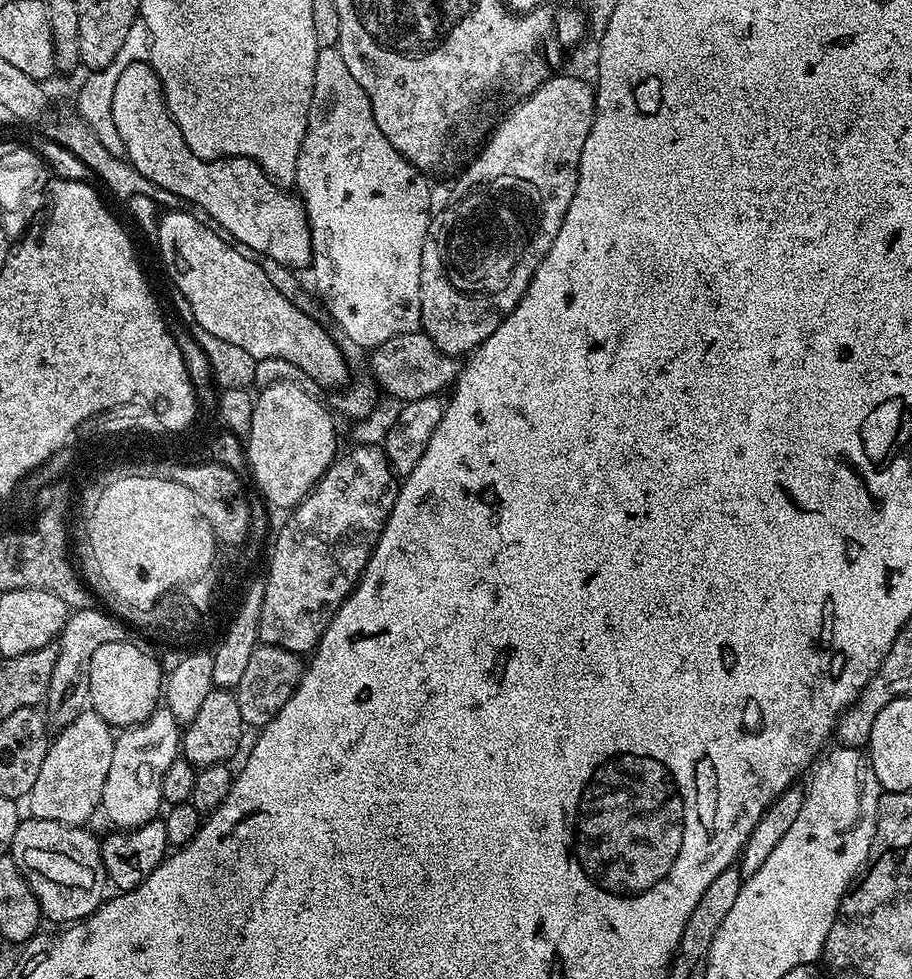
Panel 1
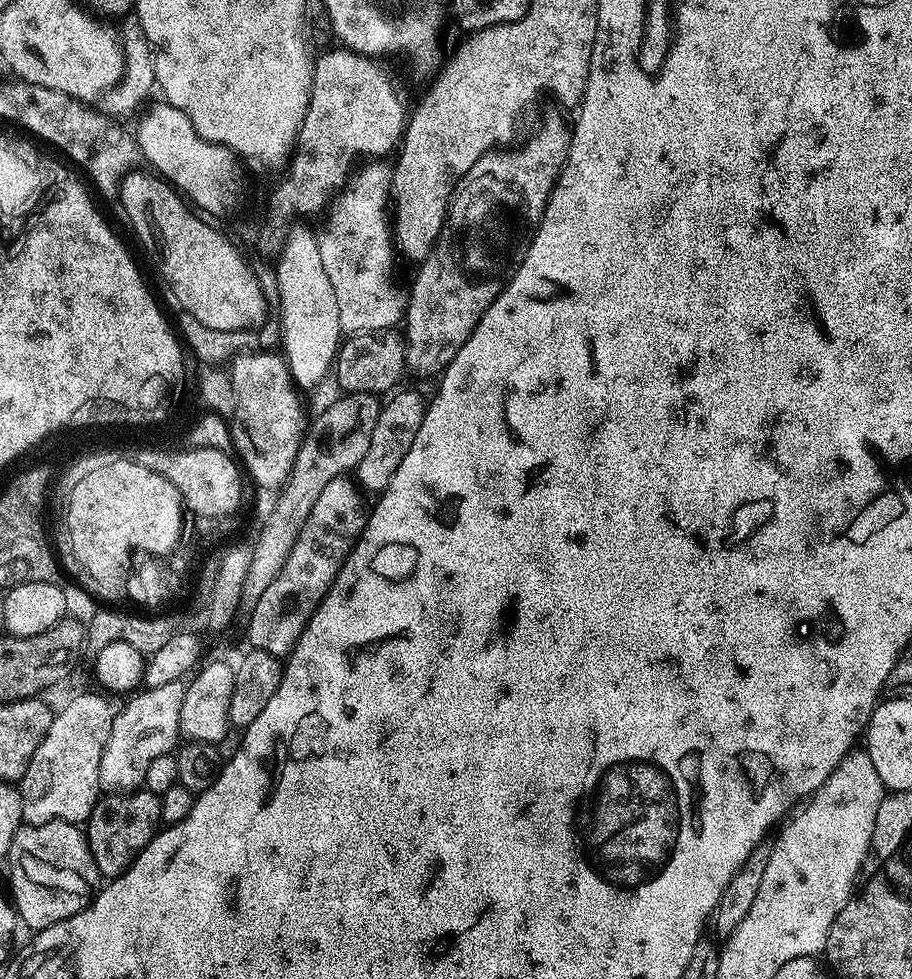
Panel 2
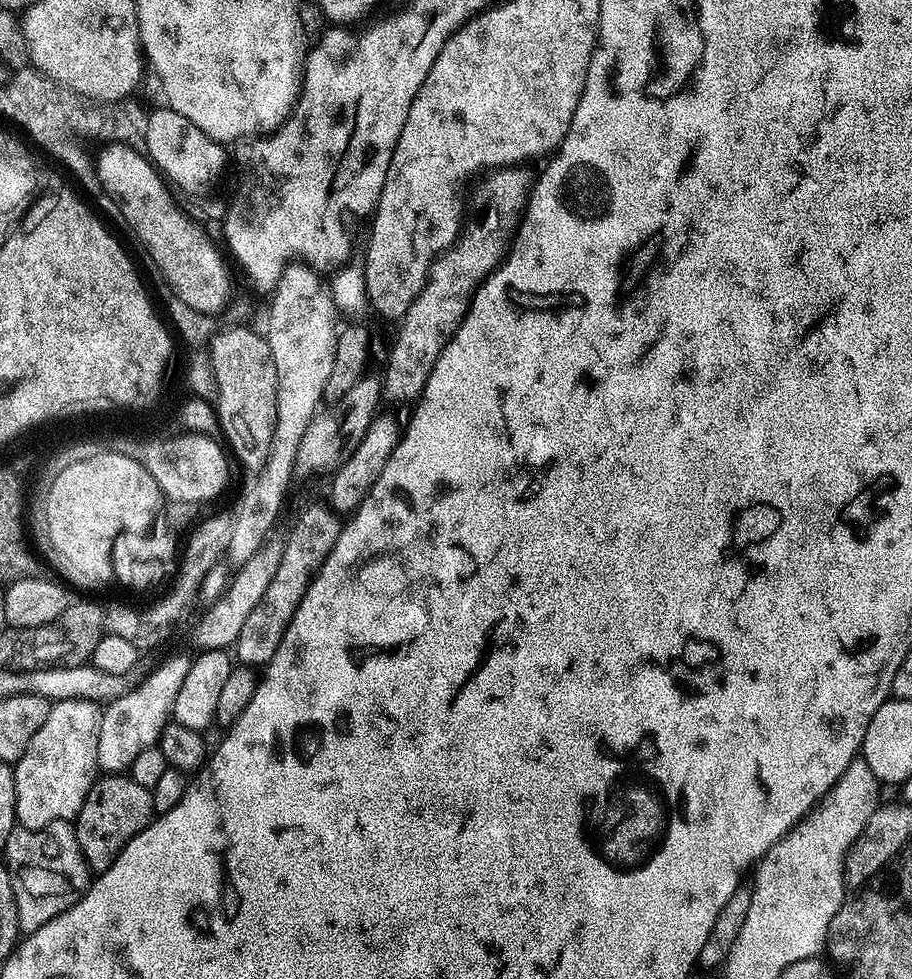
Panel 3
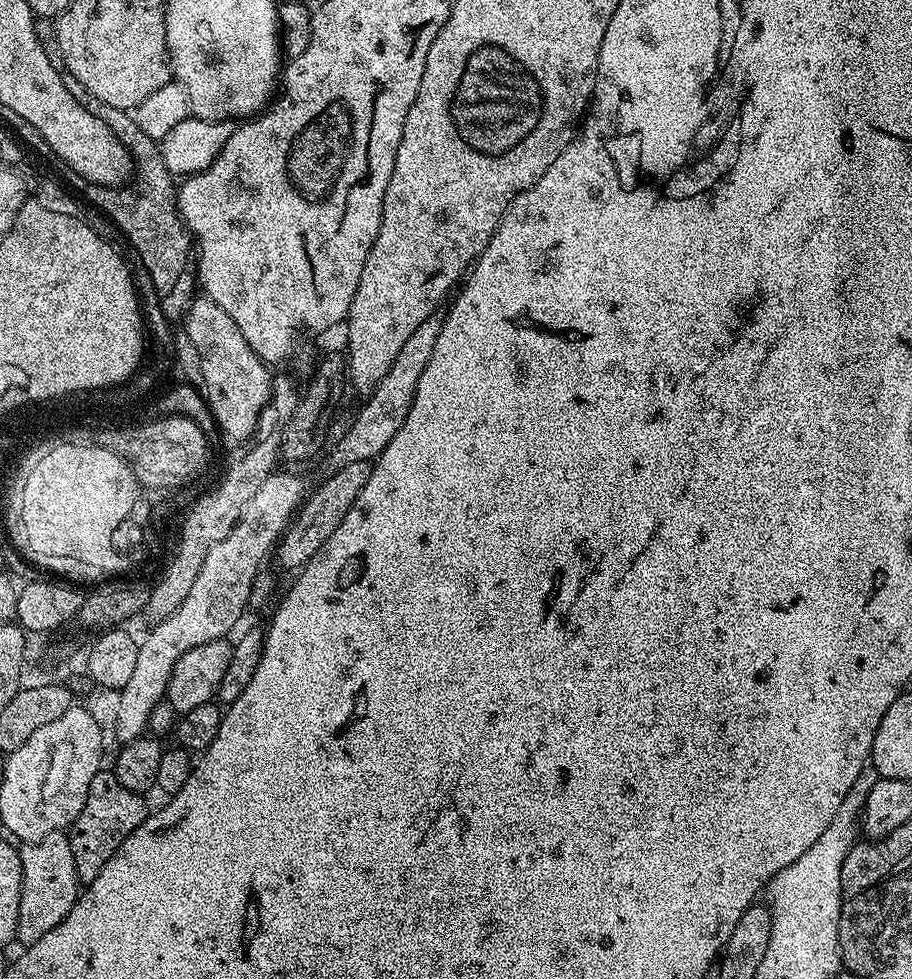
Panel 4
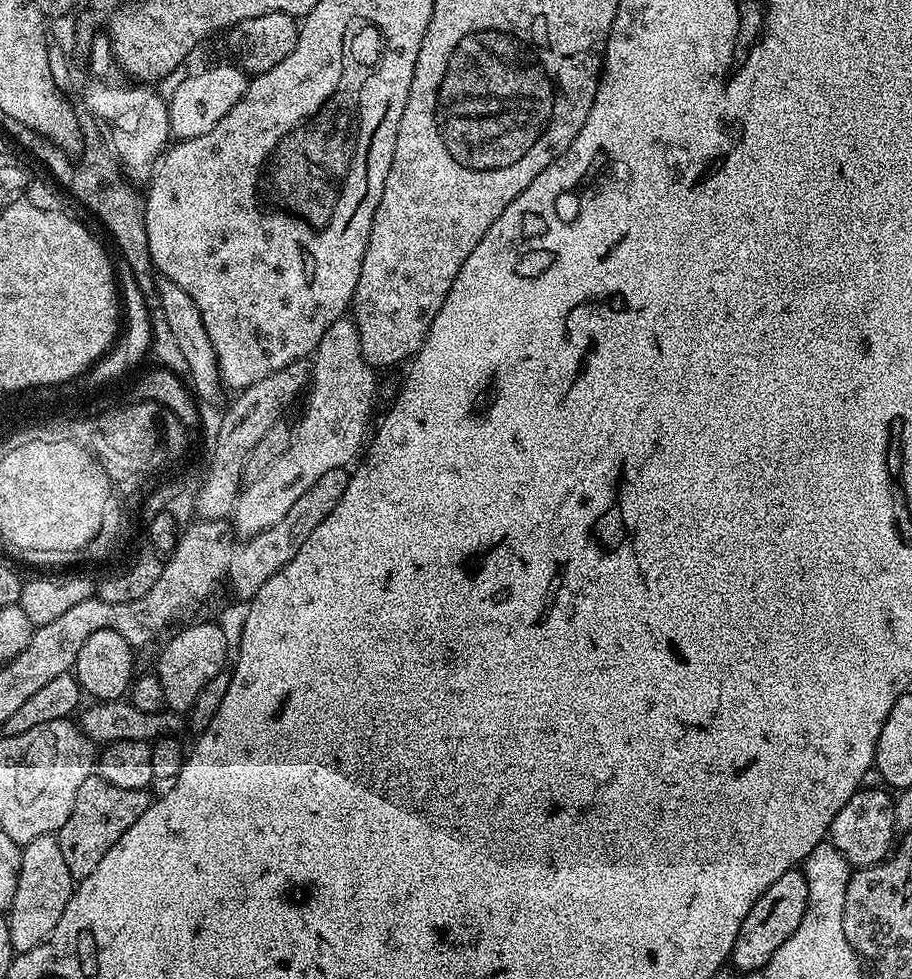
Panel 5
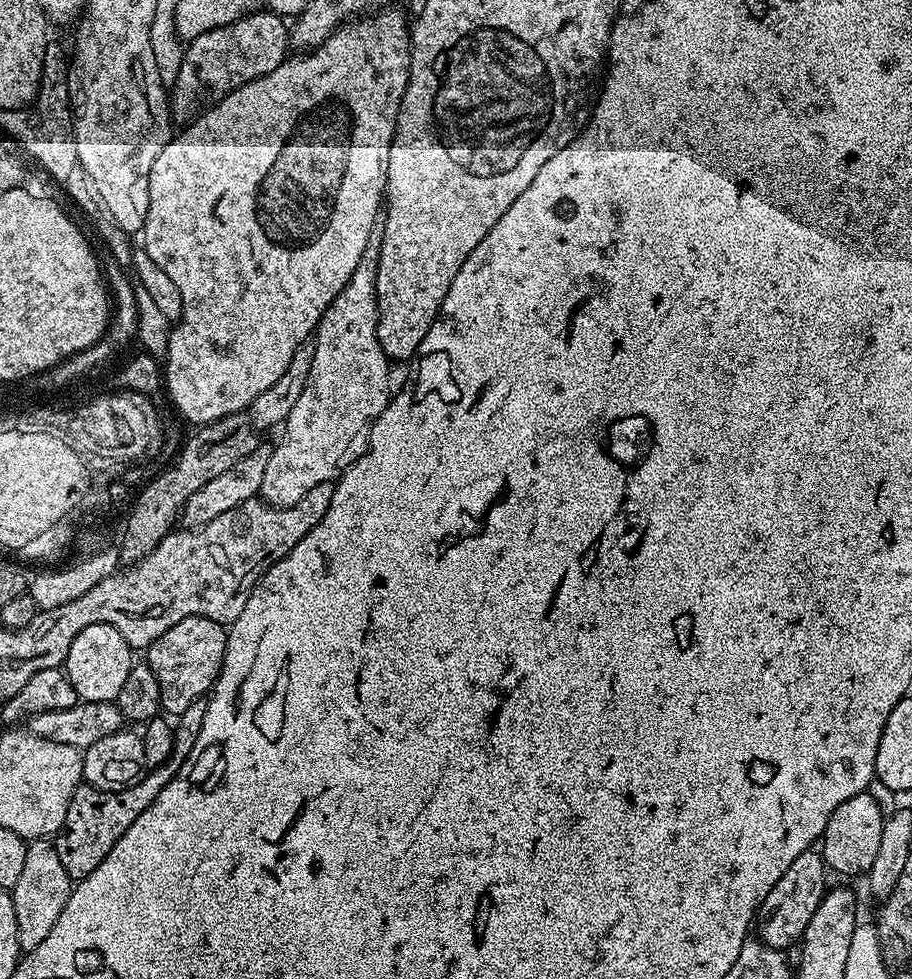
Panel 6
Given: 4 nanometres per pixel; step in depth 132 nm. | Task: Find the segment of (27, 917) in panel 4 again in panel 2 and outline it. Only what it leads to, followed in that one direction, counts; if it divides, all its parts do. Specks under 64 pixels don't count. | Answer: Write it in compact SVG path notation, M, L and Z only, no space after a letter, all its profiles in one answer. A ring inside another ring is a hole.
M64 820L45 824L21 823L14 834L10 856L22 860L24 868L36 880L56 884L59 888L88 892L89 889L99 889L102 884L100 871L88 849L87 835L77 825L68 824Z

